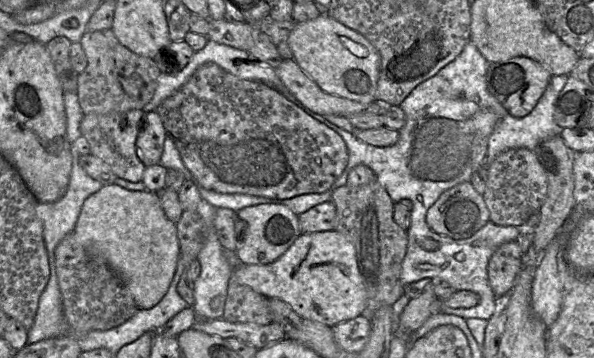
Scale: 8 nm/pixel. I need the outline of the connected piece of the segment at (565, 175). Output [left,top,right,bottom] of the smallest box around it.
[531,135,577,256]

